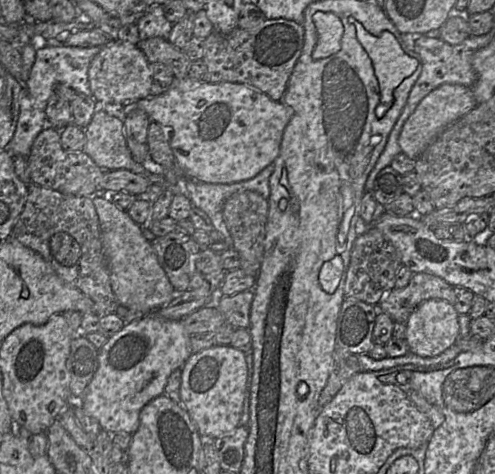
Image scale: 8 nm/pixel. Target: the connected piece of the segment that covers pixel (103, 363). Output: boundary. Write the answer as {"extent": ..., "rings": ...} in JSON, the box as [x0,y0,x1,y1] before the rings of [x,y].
{"extent":[69,312,193,434],"rings":[[[149,312],[138,321],[126,324],[120,331],[109,337],[99,349],[99,366],[92,380],[87,385],[82,397],[69,397],[73,407],[81,405],[83,409],[100,424],[102,430],[113,434],[124,431],[135,433],[140,425],[140,412],[152,399],[164,393],[168,378],[173,371],[182,368],[193,354],[190,342],[191,334],[187,332],[182,321],[169,320],[157,312]]]}

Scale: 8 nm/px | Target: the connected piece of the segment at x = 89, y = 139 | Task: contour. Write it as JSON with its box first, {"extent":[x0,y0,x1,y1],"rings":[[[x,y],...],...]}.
{"extent":[83,111,145,175],"rings":[[[95,111],[84,129],[83,152],[103,170],[125,169],[144,175],[145,168],[134,161],[127,146],[123,121],[105,111]]]}

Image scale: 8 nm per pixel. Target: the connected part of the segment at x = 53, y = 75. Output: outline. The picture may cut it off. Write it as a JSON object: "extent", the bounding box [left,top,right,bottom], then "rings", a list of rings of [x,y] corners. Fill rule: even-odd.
{"extent":[4,44,101,159],"rings":[[[46,44],[36,50],[35,62],[30,70],[29,78],[20,93],[20,113],[16,131],[10,143],[4,148],[14,156],[28,159],[32,145],[37,136],[50,126],[47,124],[46,106],[57,84],[65,84],[78,94],[92,97],[89,85],[88,69],[93,57],[101,47],[51,46]]]}

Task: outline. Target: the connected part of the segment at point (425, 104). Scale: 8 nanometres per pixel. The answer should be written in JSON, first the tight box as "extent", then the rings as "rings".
{"extent":[399,84,478,159],"rings":[[[443,84],[418,104],[405,121],[399,135],[401,152],[411,159],[417,159],[422,152],[452,123],[456,122],[478,105],[472,89],[459,84]]]}

